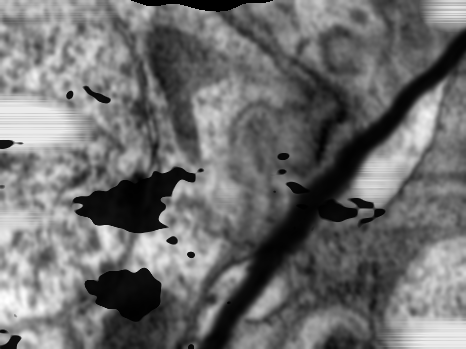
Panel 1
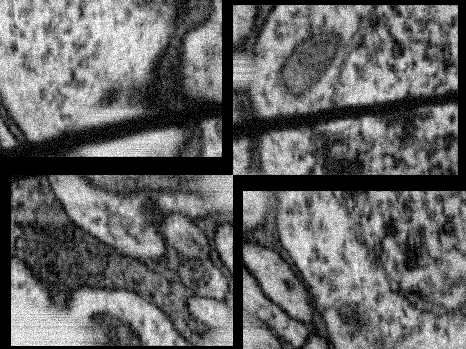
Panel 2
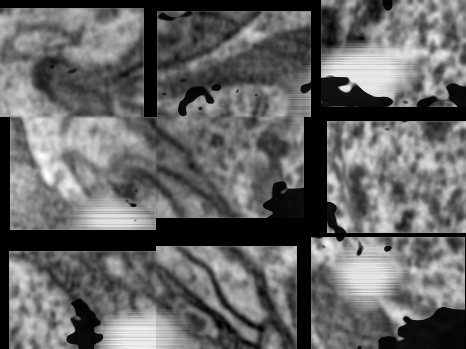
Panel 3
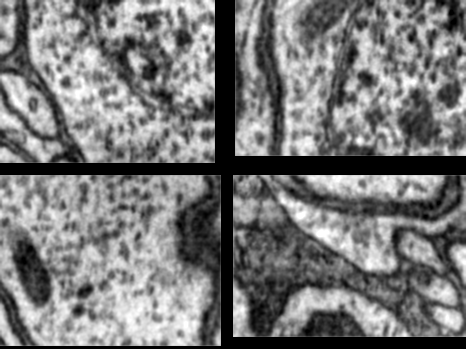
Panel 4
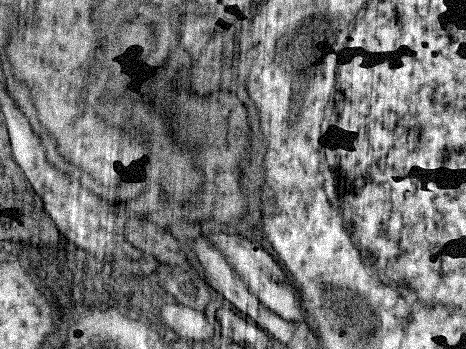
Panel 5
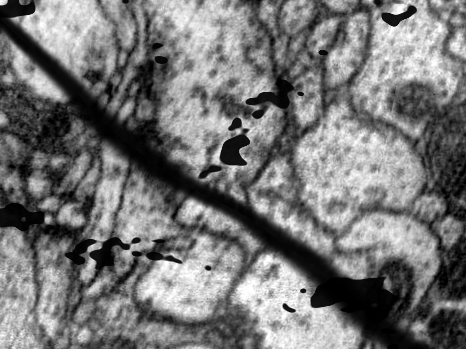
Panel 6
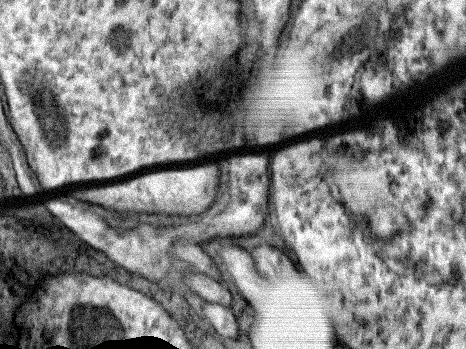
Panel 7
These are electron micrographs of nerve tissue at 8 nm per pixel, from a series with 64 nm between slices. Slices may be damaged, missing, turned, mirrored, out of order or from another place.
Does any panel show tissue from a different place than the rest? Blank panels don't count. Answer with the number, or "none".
6

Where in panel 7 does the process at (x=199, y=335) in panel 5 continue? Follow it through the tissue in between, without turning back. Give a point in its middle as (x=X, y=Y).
(x=225, y=324)

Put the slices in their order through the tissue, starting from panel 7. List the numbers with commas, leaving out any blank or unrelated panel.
7, 4, 2, 5, 1, 3

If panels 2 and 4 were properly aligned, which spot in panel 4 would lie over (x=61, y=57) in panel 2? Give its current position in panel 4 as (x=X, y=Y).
(x=56, y=217)

